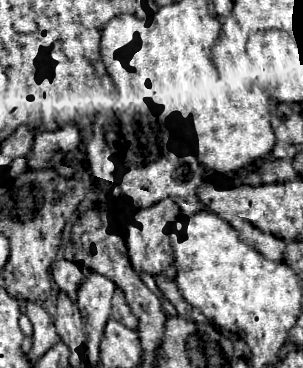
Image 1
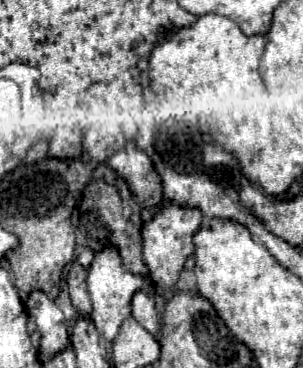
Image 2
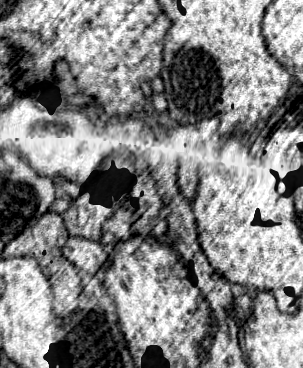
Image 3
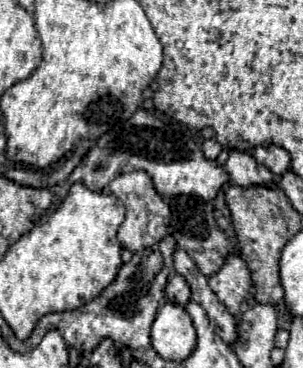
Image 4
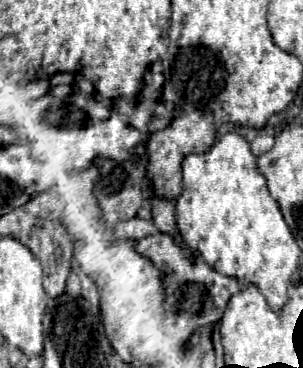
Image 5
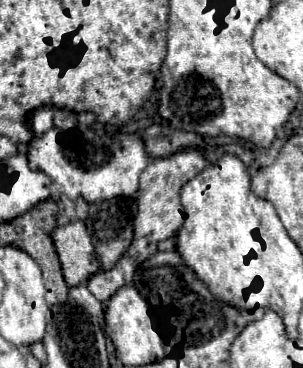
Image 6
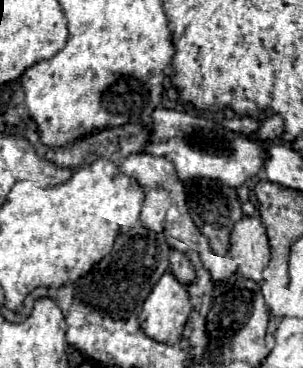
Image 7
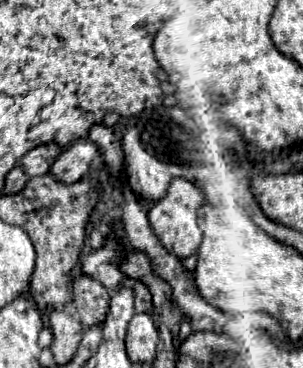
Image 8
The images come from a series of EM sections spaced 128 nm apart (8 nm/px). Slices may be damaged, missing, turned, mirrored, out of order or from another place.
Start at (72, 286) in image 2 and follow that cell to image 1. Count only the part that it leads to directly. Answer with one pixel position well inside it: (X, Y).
(68, 276)

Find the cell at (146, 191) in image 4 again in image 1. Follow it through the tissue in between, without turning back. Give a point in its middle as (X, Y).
(148, 234)

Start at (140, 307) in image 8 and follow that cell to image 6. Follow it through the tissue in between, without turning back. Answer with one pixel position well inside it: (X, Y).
(103, 285)

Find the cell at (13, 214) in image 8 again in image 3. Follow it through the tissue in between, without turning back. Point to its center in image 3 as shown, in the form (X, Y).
(46, 240)

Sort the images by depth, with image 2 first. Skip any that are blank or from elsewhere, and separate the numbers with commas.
2, 1, 8, 4, 7, 6, 5, 3

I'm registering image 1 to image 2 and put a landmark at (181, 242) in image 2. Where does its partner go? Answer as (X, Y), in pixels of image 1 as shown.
(163, 248)

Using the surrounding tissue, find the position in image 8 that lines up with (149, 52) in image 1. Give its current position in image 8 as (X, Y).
(203, 38)

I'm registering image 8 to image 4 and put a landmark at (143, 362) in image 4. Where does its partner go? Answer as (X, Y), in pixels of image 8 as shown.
(168, 367)

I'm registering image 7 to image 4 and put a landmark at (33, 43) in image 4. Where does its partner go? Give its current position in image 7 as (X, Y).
(54, 26)

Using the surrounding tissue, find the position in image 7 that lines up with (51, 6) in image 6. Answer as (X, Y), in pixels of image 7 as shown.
(271, 0)

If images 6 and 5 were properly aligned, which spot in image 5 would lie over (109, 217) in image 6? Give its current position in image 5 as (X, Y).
(112, 180)

